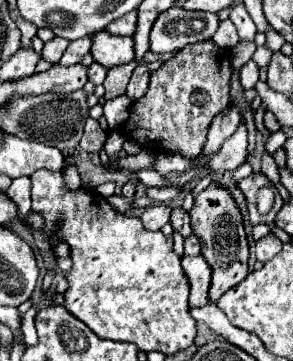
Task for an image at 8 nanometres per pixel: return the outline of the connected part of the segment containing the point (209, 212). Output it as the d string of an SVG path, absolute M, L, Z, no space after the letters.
M212 182L206 190L202 190L194 198L194 206L190 210L192 218L192 234L200 238L202 244L202 256L212 266L212 288L210 288L210 300L216 302L226 290L240 284L248 274L248 240L244 232L244 220L242 212L228 192L226 186Z

